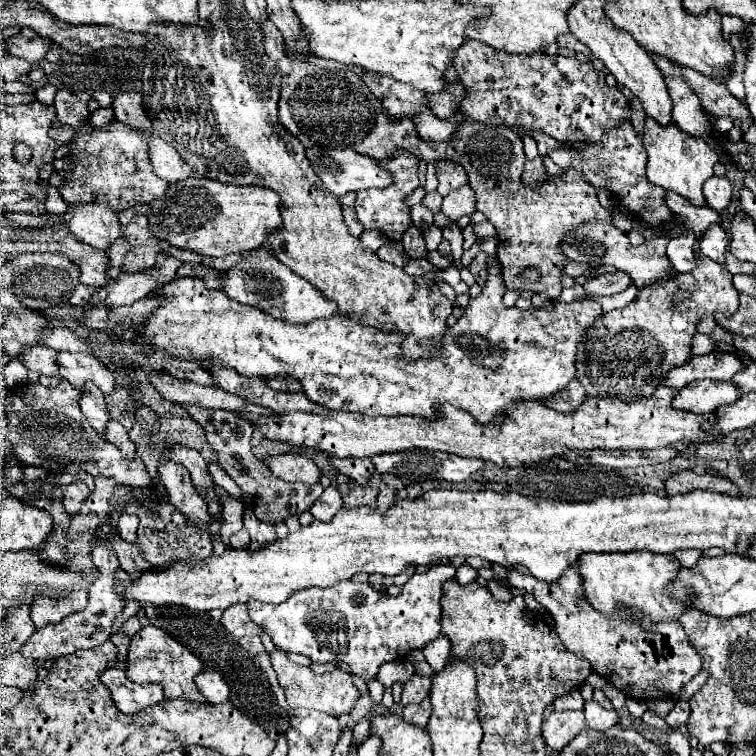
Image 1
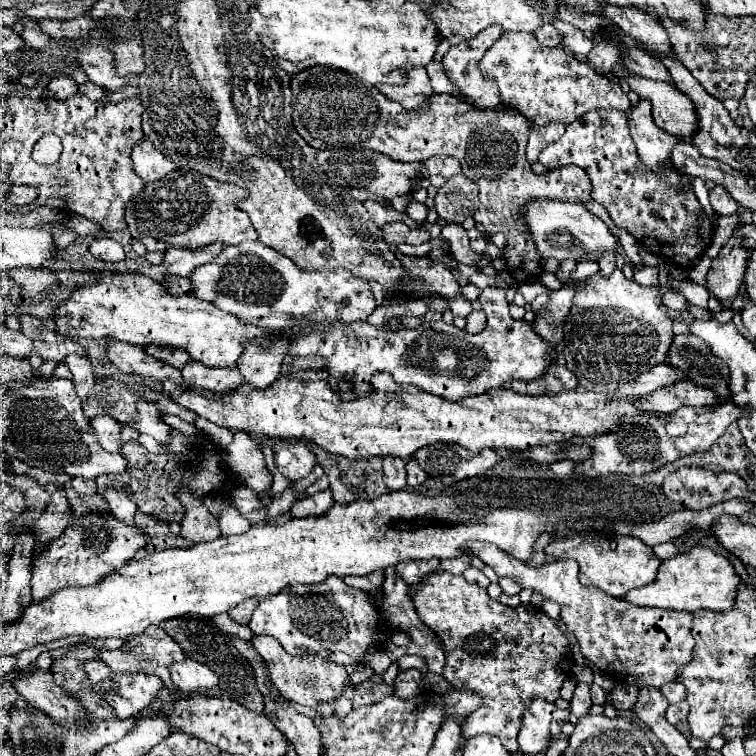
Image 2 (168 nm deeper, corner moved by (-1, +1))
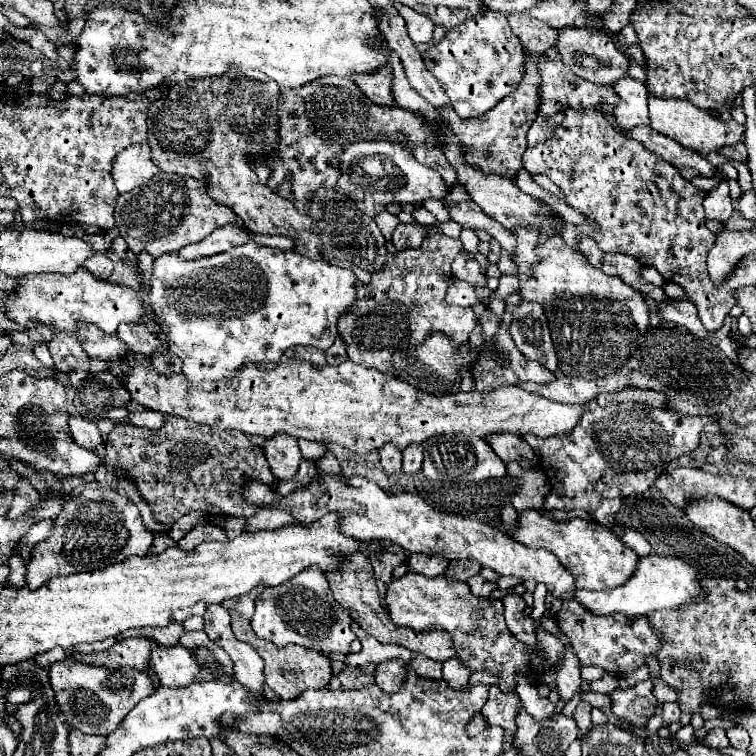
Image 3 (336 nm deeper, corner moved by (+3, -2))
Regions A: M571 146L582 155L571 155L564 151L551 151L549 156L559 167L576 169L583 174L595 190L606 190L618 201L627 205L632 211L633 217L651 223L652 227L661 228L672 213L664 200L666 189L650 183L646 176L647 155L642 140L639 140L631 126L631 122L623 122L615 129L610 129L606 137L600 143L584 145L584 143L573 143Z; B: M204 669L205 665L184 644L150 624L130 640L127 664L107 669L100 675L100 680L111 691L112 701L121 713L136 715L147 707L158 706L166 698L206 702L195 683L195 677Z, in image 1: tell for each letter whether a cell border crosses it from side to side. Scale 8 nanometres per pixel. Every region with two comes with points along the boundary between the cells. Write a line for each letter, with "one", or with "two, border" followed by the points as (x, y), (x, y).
A: one
B: two, border (124, 666), (125, 673), (135, 682), (139, 684), (157, 683), (161, 687), (165, 698)

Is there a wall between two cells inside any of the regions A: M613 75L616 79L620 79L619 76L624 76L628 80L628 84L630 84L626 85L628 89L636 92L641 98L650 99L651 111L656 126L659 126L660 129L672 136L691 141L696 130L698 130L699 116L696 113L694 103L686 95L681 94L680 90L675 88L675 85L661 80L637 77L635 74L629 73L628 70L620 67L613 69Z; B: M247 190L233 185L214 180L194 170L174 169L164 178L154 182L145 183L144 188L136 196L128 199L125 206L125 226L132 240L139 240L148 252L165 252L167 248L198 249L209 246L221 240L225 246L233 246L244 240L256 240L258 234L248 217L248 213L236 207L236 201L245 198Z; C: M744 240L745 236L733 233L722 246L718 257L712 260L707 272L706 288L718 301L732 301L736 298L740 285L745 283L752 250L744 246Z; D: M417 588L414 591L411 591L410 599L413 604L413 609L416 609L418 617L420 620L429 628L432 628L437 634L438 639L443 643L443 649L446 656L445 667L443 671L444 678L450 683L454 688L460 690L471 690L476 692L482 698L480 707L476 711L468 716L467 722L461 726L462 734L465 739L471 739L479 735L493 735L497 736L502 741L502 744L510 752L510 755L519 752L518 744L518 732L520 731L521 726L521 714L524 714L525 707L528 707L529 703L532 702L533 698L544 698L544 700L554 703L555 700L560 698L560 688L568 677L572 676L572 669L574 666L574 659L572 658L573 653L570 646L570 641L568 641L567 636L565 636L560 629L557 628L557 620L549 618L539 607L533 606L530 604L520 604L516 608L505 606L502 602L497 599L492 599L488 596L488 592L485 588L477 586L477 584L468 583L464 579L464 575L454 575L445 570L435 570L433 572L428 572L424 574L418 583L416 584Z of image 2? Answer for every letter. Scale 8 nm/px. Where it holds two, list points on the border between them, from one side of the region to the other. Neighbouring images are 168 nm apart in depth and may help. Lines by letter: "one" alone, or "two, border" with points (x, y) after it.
A: one
B: one
C: one
D: one

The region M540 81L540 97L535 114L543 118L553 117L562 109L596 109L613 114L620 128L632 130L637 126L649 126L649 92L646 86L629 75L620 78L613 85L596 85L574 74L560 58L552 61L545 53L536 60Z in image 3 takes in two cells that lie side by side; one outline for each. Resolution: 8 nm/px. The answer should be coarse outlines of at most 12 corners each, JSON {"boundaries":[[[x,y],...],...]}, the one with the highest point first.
{"boundaries":[[[560,58],[536,60],[540,97],[535,114],[562,109],[613,114],[613,85],[574,74]],[[627,74],[613,86],[620,128],[649,126],[649,92]]]}

